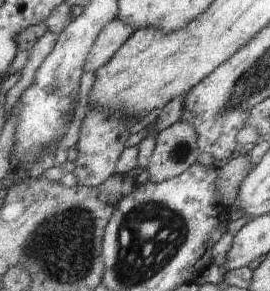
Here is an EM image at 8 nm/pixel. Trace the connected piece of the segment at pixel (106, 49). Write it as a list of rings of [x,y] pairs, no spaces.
[[[118,18],[107,23],[88,50],[88,55],[85,55],[83,65],[85,71],[94,73],[100,66],[105,66],[136,29],[138,28],[128,25]]]

